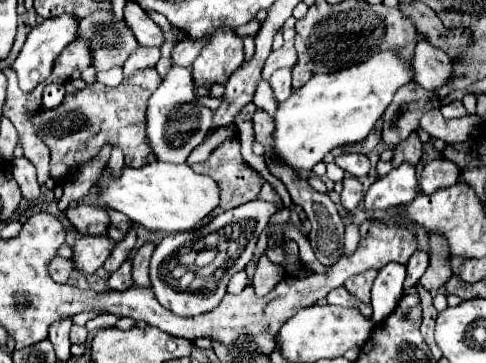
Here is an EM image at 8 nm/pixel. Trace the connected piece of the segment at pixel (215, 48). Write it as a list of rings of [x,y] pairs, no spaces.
[[[234,27],[216,29],[210,41],[192,63],[192,75],[200,85],[226,83],[228,77],[244,63],[242,37],[236,37]]]

